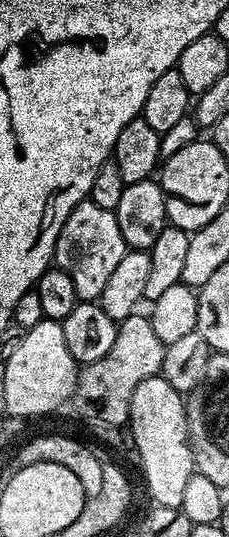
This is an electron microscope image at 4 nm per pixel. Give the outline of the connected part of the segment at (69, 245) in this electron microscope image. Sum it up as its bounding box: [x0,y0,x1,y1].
[54,199,128,302]

